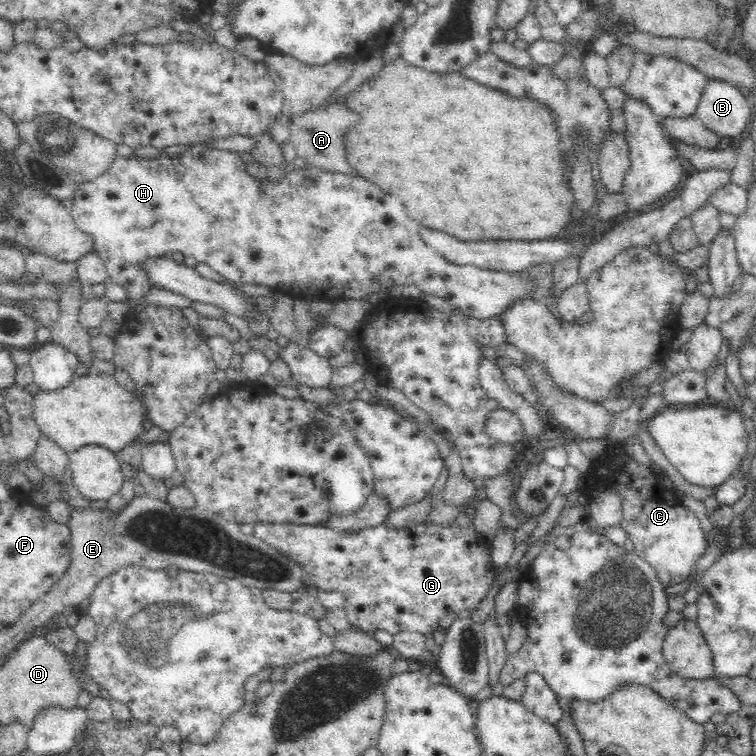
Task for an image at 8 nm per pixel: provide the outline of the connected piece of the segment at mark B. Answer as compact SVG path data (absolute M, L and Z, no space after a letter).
M708 79L700 95L695 116L719 136L748 132L754 111L740 89L720 79Z

